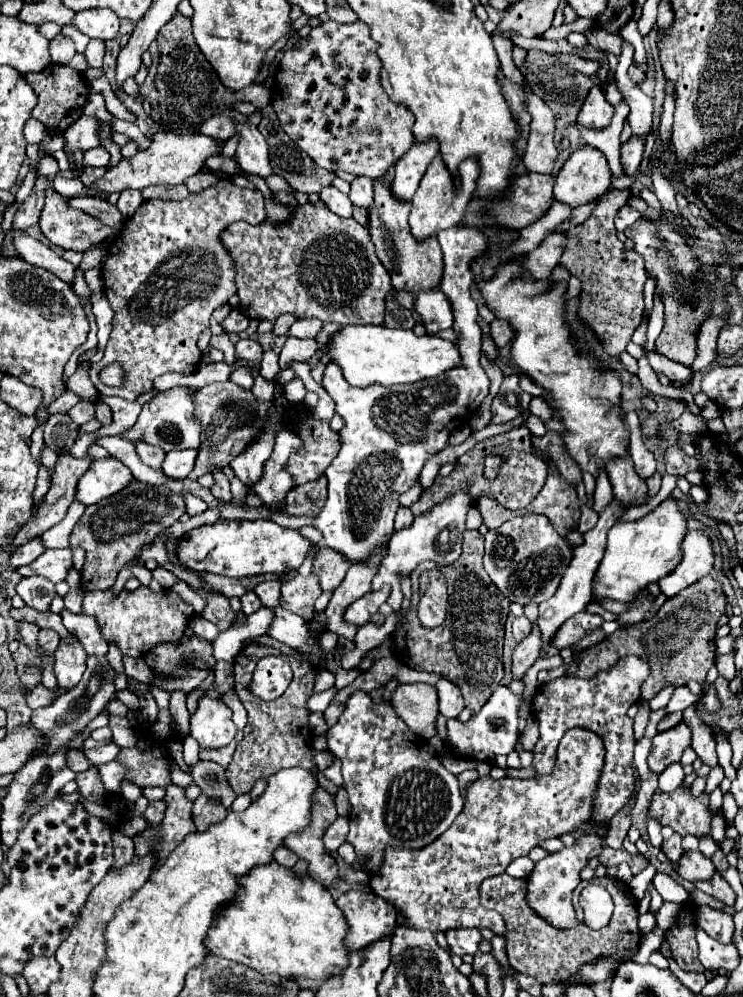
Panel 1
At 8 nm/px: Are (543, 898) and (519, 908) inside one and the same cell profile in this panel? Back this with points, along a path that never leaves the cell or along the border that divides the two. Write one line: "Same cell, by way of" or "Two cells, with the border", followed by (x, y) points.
Two cells, with the border (527, 880), (528, 892), (526, 892), (526, 900), (528, 900), (529, 905), (553, 927), (569, 929)

